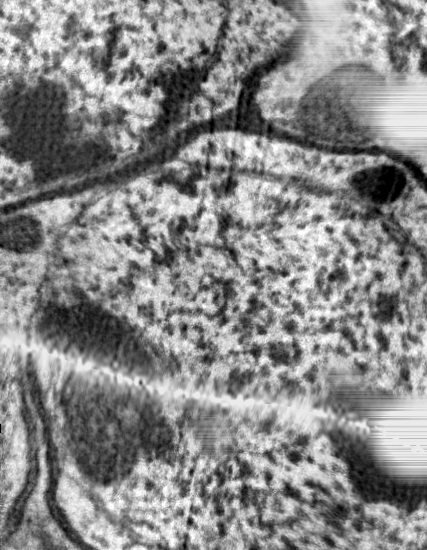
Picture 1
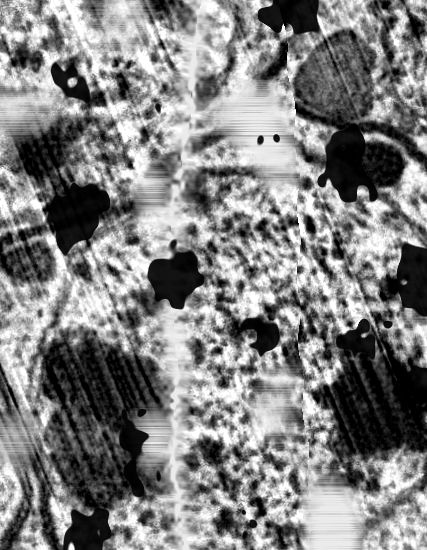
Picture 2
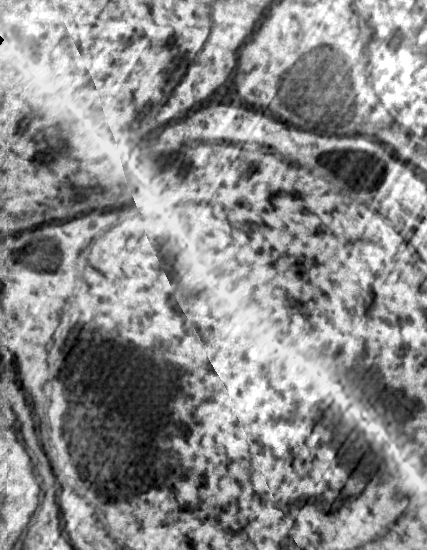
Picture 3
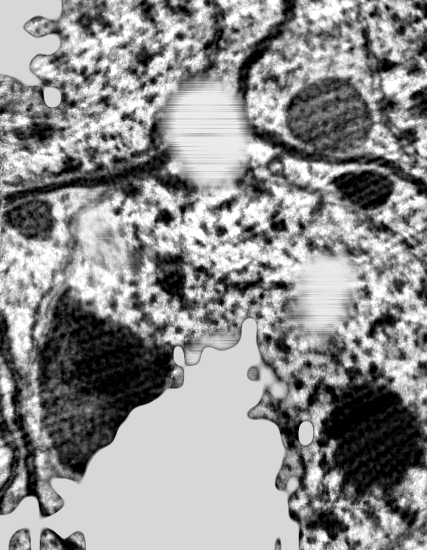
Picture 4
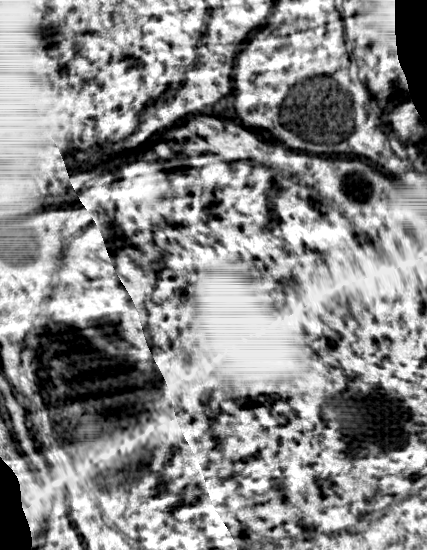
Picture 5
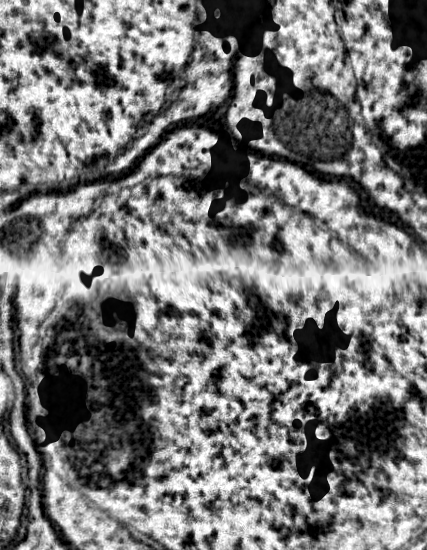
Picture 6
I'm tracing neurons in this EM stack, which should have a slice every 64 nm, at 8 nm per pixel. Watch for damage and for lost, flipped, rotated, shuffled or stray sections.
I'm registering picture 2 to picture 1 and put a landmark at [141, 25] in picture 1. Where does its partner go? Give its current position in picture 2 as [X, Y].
[158, 70]

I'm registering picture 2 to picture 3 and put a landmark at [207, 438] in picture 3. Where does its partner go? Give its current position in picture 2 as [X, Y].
[191, 421]

